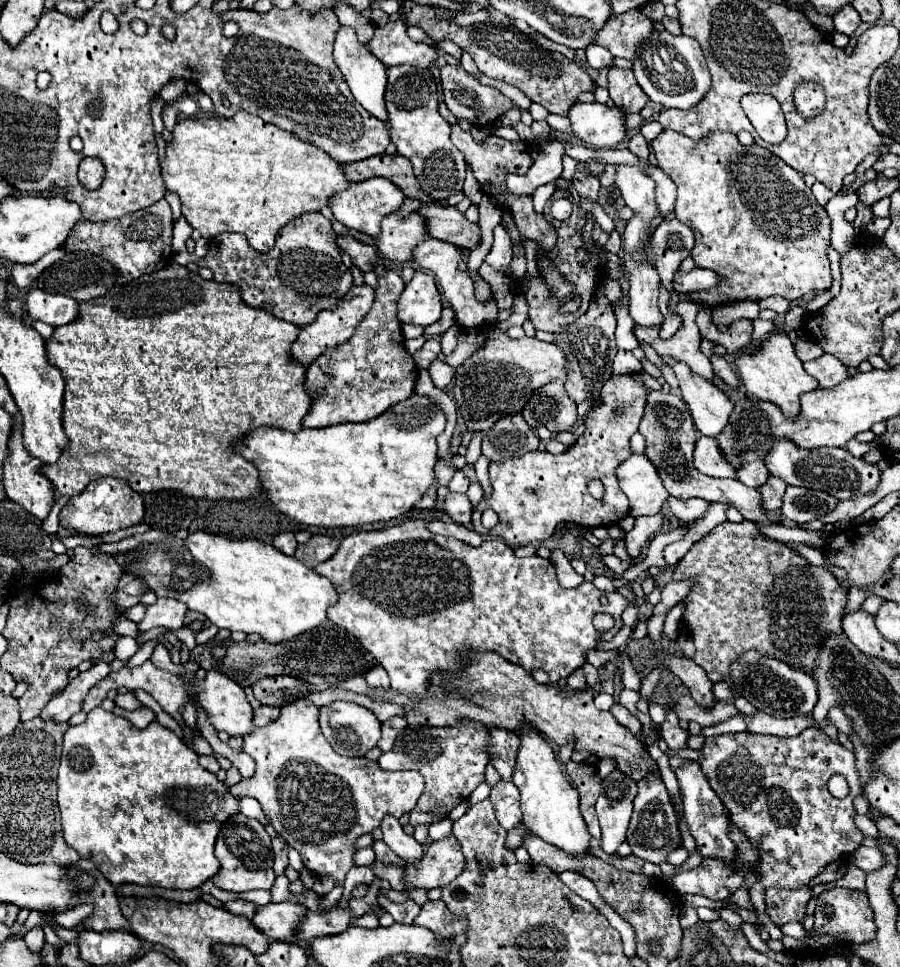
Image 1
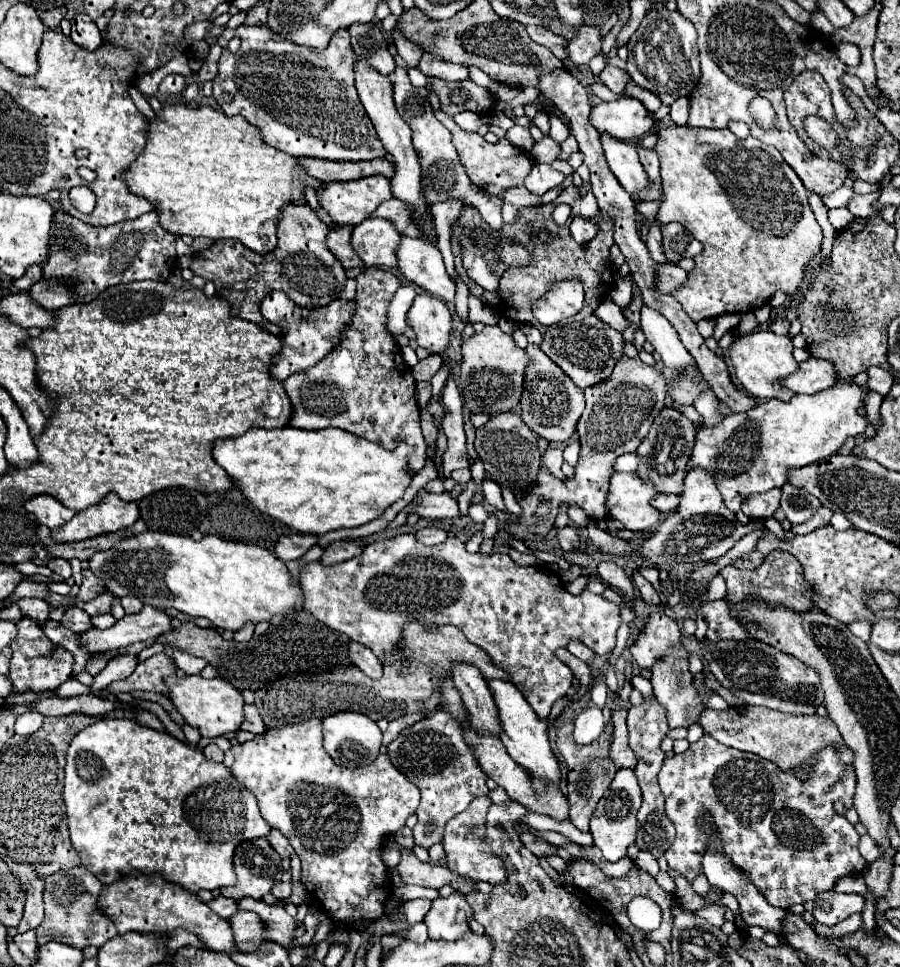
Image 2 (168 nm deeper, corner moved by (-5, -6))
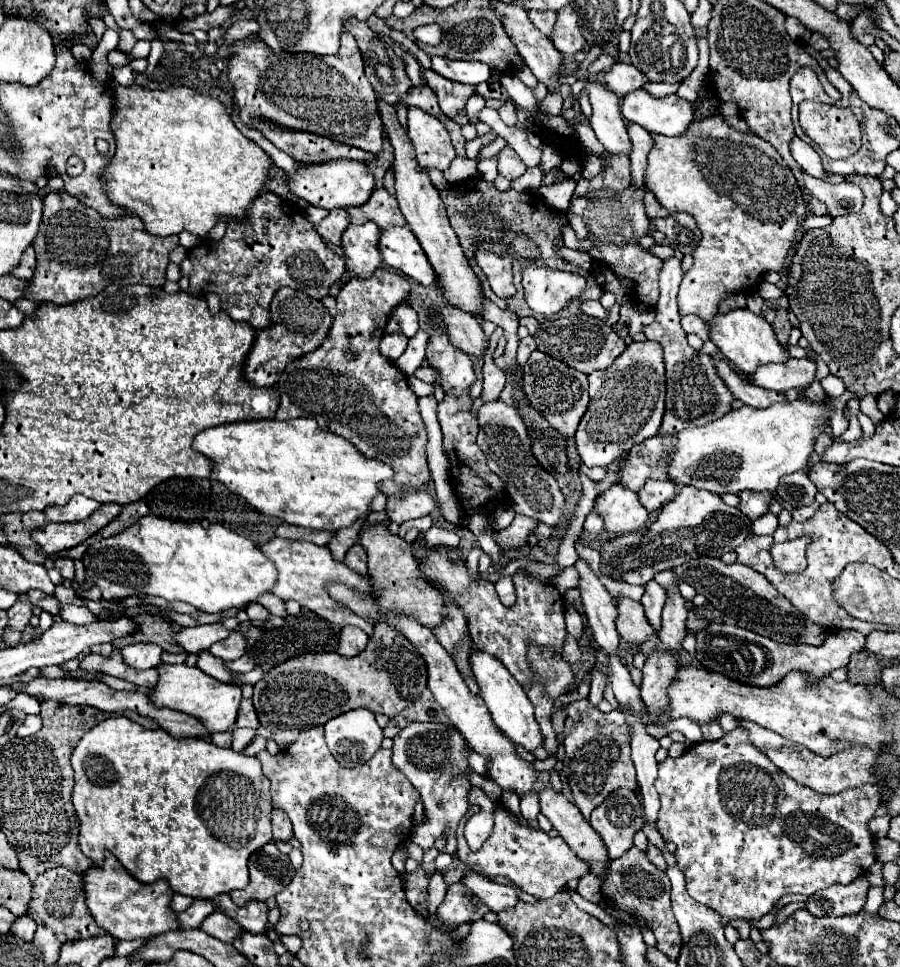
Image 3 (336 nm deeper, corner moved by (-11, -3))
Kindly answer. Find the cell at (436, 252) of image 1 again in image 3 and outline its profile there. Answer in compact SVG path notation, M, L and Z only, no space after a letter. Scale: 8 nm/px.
M408 226L382 228L378 248L380 248L382 260L390 268L400 270L402 274L414 278L422 286L436 284L436 274L432 272L432 266L428 264L426 254L420 248L420 242L416 240L416 236Z

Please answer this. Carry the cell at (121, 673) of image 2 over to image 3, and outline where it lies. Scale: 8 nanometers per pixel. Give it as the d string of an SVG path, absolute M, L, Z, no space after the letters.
M132 644L122 648L122 656L130 668L146 670L162 662L162 648L156 644Z

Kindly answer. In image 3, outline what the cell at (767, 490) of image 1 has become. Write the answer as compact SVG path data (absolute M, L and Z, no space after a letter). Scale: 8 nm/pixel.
M740 492L740 512L744 512L750 520L756 520L764 512L768 512L768 504L772 502L770 492Z

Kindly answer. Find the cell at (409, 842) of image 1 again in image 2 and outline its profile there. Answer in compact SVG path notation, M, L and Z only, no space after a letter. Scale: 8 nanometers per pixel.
M402 847L400 849L400 863L398 863L398 873L402 875L404 883L412 883L412 885L422 885L422 887L432 887L432 889L440 889L442 885L450 885L452 889L460 891L460 893L470 893L474 891L474 883L470 879L462 879L458 875L454 875L448 867L438 865L438 863L422 863L412 849Z

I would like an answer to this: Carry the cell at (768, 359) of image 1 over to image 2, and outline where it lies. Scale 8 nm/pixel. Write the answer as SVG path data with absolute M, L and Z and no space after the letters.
M754 331L750 335L740 335L730 347L730 361L734 365L740 387L750 393L754 399L782 399L790 401L794 391L782 387L782 379L792 375L798 369L796 359L792 357L792 339L788 335L776 335L772 331Z

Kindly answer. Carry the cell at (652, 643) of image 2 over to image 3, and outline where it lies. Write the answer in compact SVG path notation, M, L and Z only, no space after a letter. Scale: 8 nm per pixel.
M616 598L618 618L616 630L628 644L642 644L656 634L644 616L644 606L632 598Z

